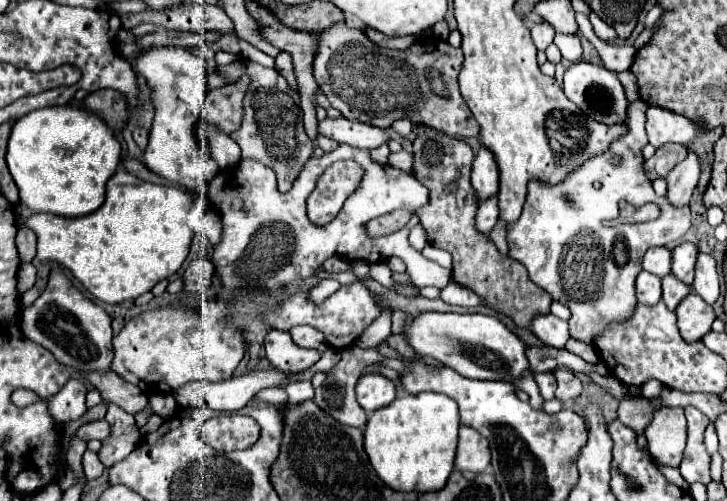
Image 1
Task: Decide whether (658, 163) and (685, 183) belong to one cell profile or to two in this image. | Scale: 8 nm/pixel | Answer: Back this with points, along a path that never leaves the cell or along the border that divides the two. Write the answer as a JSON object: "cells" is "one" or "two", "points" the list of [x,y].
{"cells":"two","points":[[665,179],[669,175],[669,172],[671,172],[671,170],[673,170],[673,168],[677,164],[679,164],[679,162],[685,160],[688,152]]}

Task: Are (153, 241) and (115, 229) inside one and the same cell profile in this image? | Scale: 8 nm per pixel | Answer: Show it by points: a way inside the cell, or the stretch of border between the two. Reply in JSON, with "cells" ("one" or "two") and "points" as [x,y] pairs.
{"cells":"one","points":[[148,241]]}

